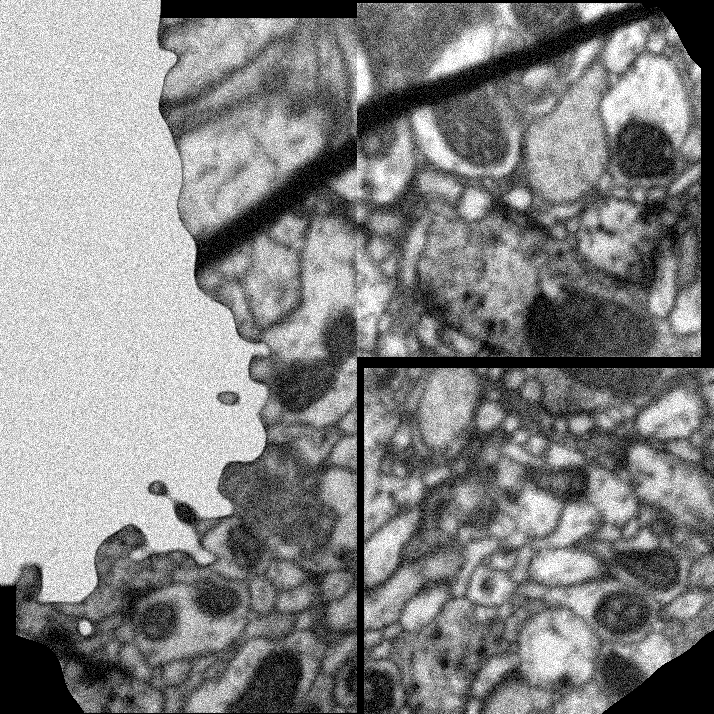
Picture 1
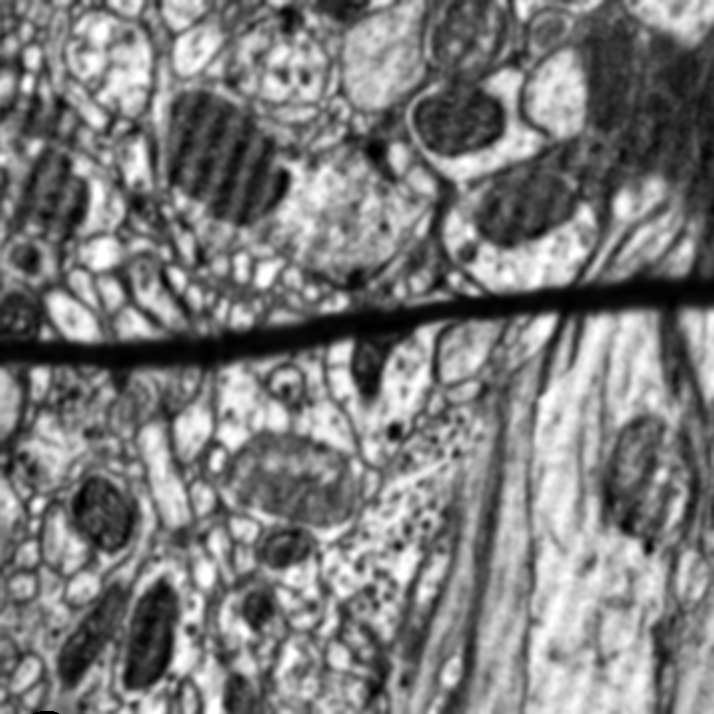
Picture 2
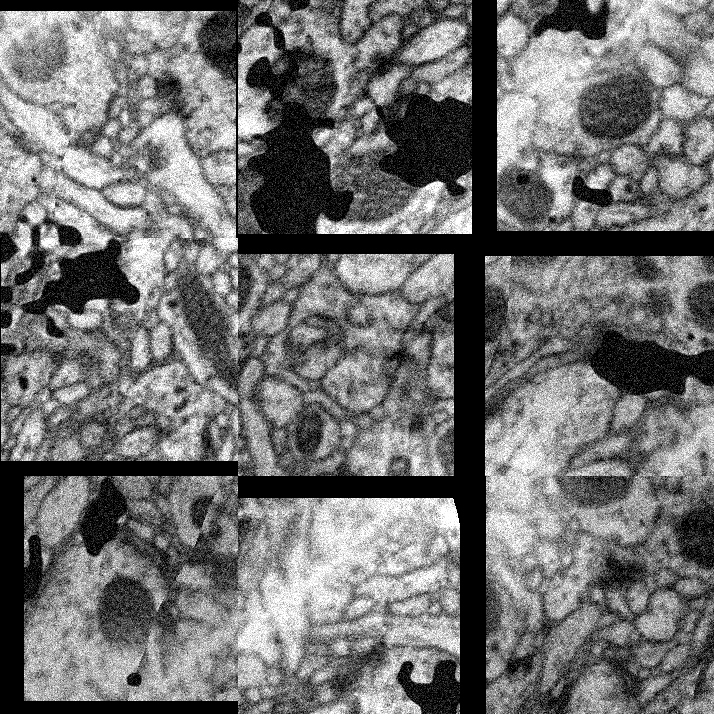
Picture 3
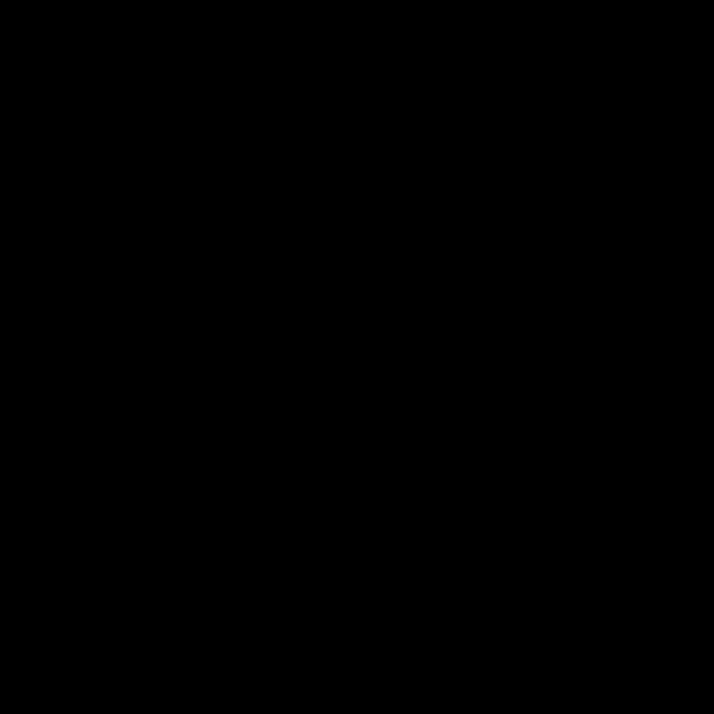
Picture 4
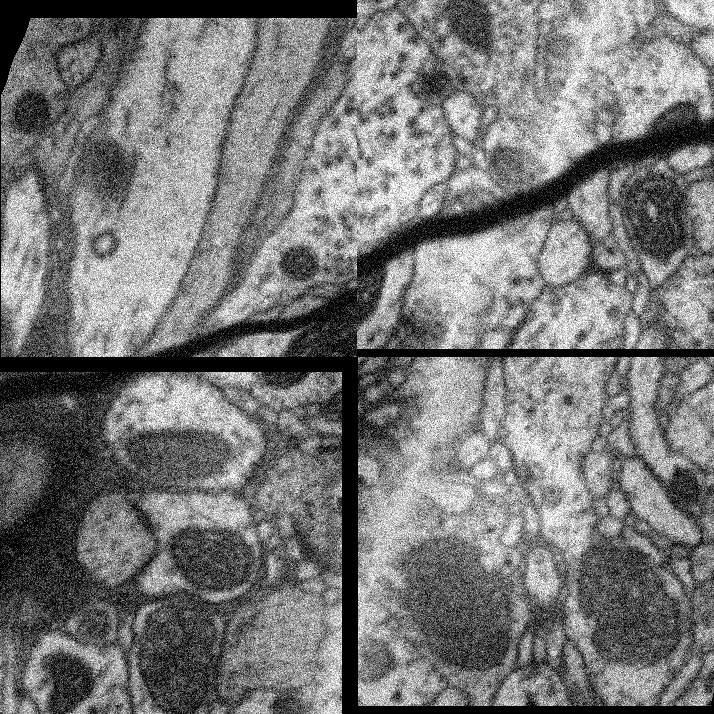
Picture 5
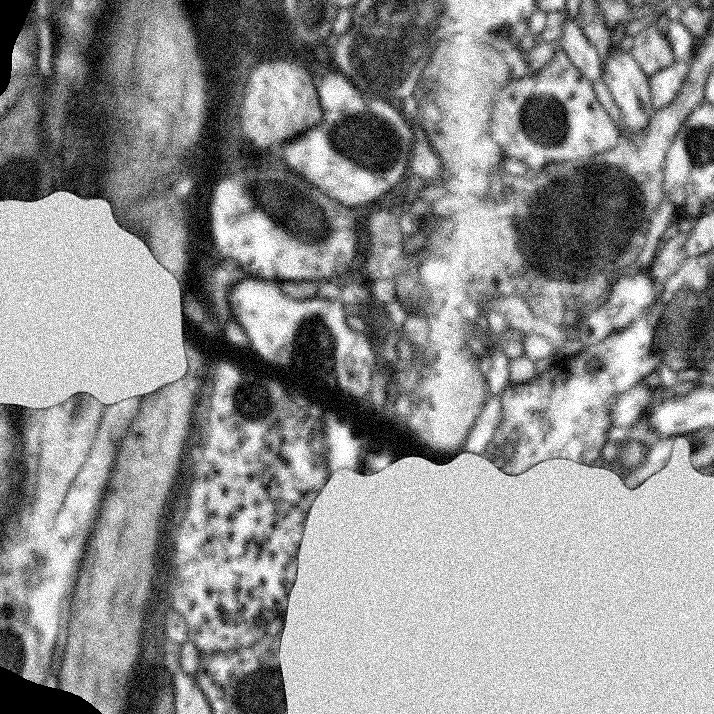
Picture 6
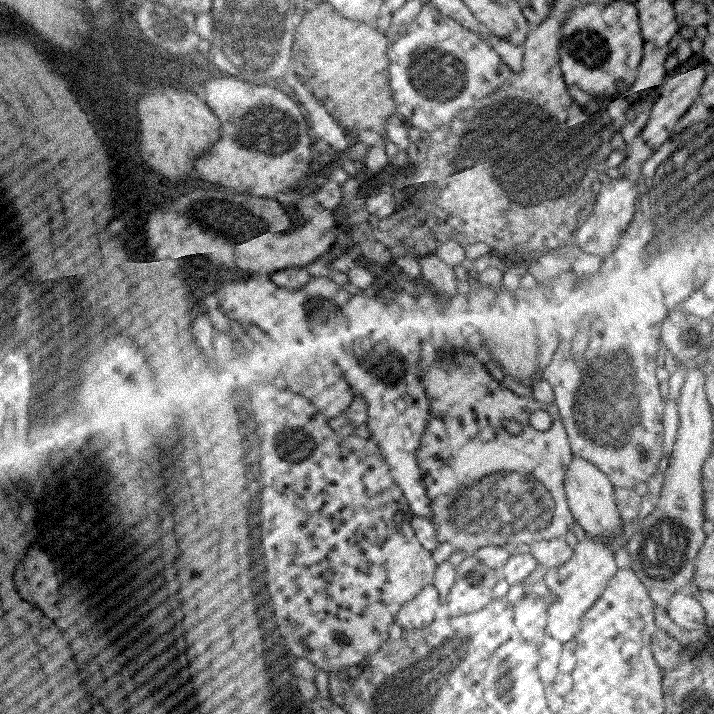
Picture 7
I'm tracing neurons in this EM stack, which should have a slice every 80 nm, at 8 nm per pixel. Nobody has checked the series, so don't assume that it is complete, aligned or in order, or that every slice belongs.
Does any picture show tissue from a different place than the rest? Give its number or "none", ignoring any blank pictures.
3

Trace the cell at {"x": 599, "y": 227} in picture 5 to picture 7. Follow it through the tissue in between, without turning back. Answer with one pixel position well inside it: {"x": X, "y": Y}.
{"x": 576, "y": 587}

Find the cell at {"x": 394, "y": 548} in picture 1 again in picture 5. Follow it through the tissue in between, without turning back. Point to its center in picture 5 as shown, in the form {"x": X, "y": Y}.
{"x": 568, "y": 252}

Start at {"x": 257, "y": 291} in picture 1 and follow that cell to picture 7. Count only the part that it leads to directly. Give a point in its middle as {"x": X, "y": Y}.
{"x": 311, "y": 373}

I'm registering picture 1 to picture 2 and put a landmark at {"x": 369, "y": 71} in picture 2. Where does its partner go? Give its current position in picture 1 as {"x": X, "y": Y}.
{"x": 569, "y": 175}

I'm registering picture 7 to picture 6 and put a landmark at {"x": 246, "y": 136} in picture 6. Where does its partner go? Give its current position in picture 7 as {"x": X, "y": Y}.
{"x": 147, "y": 163}

